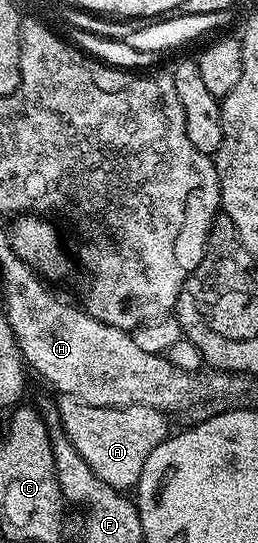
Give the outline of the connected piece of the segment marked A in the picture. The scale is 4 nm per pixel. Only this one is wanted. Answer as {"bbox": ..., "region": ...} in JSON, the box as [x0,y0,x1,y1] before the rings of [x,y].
{"bbox":[56,397,171,490],"region":[[[61,397],[56,407],[65,437],[71,439],[75,451],[83,455],[87,467],[91,467],[91,471],[113,489],[136,490],[147,455],[151,455],[151,451],[155,451],[155,447],[159,447],[159,443],[163,443],[171,433],[169,421],[165,418],[168,416],[155,407],[91,407],[79,403],[74,397]]]}

